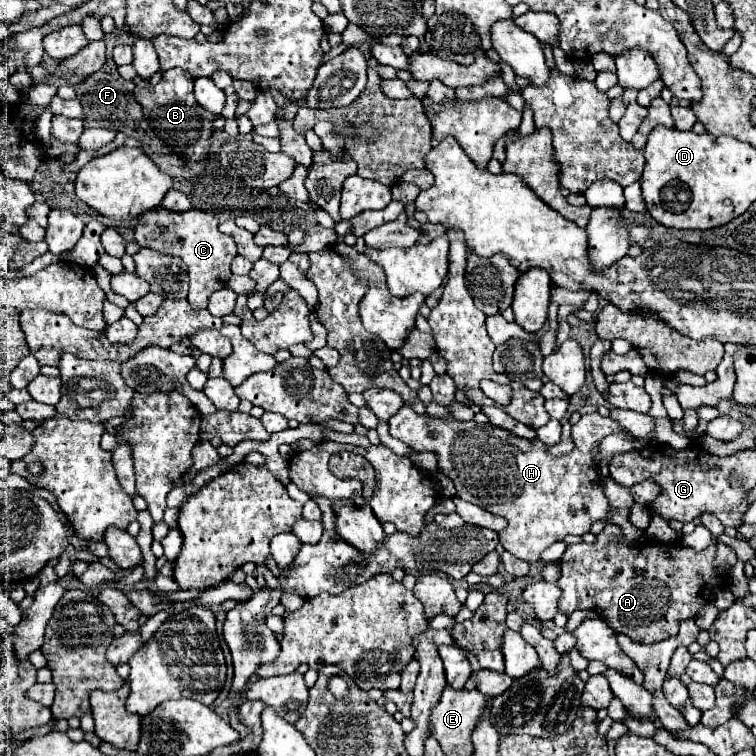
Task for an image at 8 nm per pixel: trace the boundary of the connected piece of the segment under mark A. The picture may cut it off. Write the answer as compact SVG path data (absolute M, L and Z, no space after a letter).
M608 524L606 530L596 536L594 544L582 542L566 548L560 560L562 576L556 582L556 586L562 588L558 602L562 612L572 614L574 610L606 608L610 626L616 632L630 636L634 642L654 644L676 636L678 624L696 618L696 614L712 602L714 592L730 578L730 568L720 572L714 562L714 542L698 552L680 542L624 544L620 536L622 530Z

